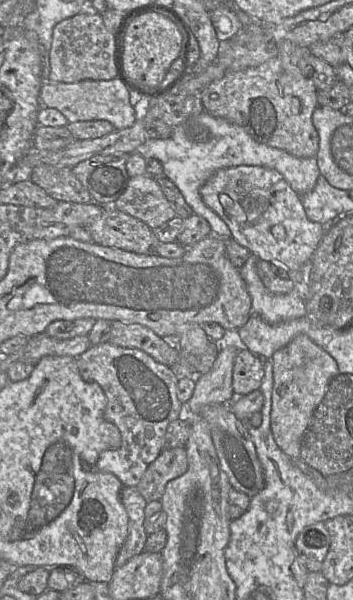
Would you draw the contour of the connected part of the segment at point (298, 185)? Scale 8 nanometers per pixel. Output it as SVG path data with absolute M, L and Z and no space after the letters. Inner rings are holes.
M206 111L174 127L173 134L168 139L149 138L137 148L137 152L145 159L159 160L164 167L164 175L177 186L185 201L192 208L193 213L206 219L214 234L226 239L231 238L229 227L213 210L204 204L199 192L201 186L216 171L241 165L274 169L282 174L289 186L299 196L311 192L321 175L316 158L299 158L281 149L260 144L242 127L223 118L214 117ZM194 126L207 127L210 132L210 139L204 143L191 141L189 139L189 129Z

